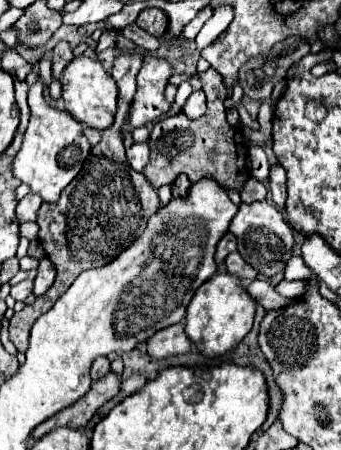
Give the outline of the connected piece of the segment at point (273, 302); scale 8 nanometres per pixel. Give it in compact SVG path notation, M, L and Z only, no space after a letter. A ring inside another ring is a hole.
M255 280L247 286L247 292L251 294L251 298L261 304L265 310L275 310L275 308L283 308L287 304L291 304L291 300L287 298L281 298L273 286L267 282L267 280Z

